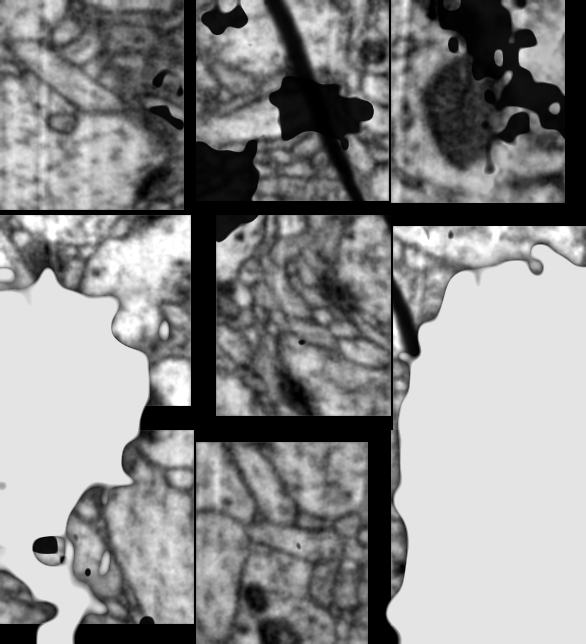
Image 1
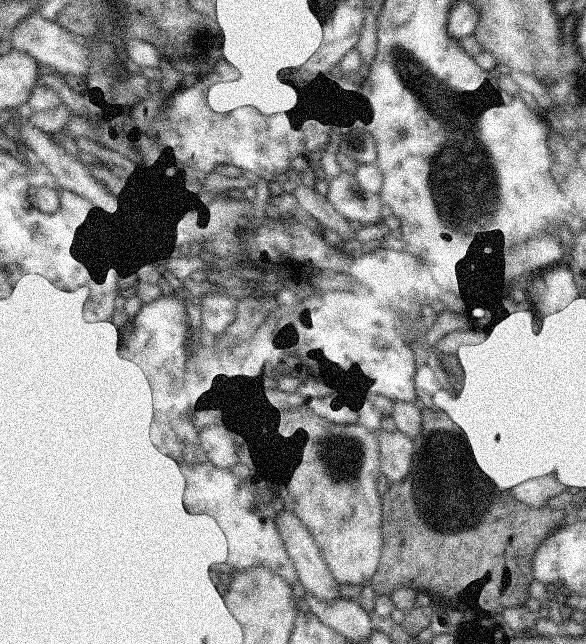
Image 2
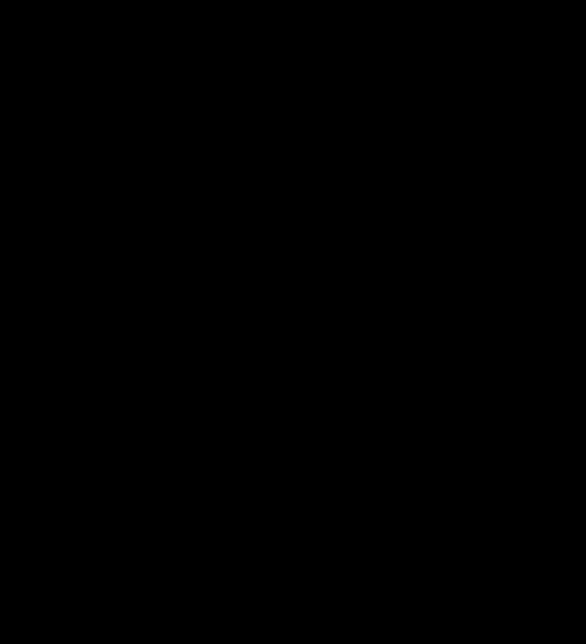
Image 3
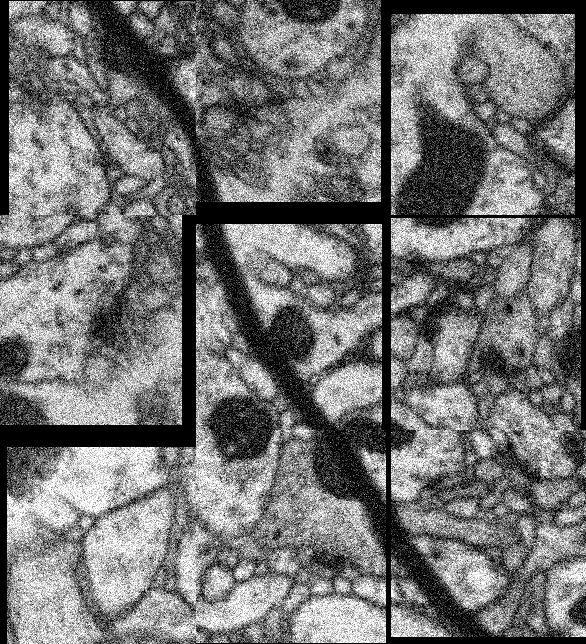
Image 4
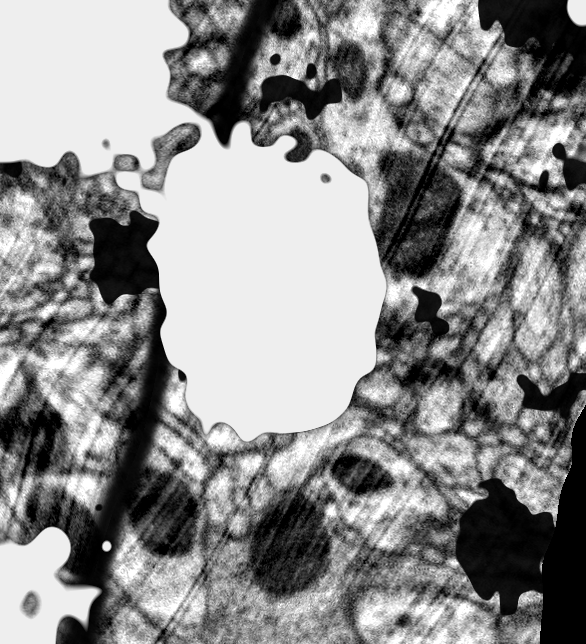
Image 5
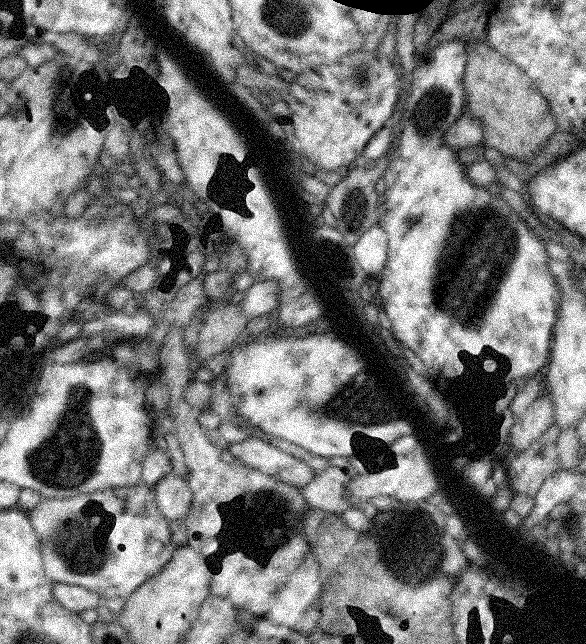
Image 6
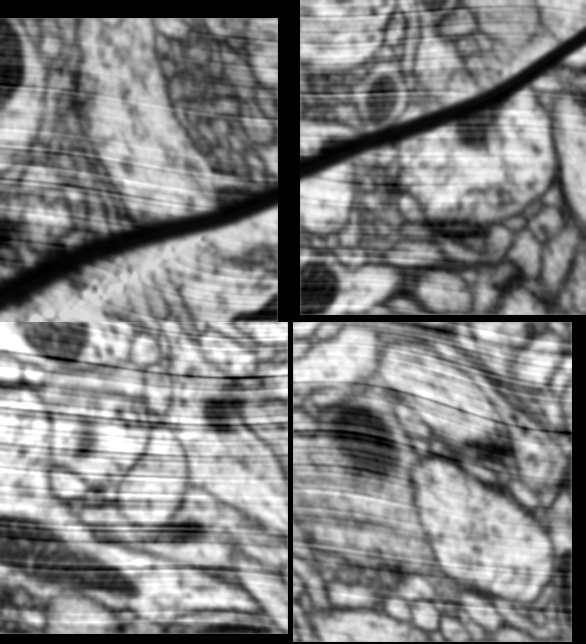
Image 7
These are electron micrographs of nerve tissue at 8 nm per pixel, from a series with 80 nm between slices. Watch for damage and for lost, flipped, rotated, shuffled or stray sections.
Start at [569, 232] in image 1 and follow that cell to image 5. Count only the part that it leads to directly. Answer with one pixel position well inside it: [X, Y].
[438, 388]

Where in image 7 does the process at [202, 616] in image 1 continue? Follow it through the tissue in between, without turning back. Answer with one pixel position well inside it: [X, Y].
[149, 492]

